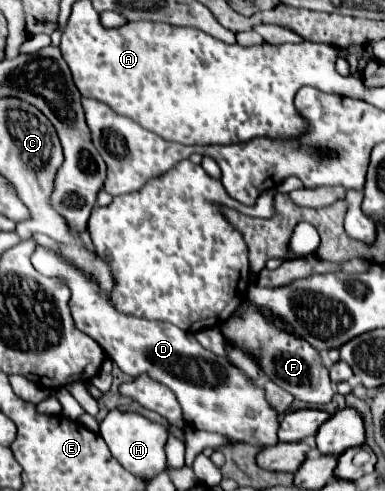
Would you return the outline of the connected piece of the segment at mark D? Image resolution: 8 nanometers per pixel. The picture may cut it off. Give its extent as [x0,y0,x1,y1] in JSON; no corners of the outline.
[32,246,312,472]

